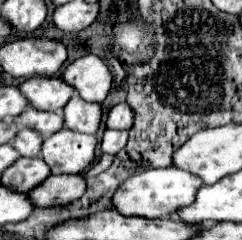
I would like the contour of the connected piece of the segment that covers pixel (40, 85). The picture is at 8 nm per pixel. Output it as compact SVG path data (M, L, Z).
M58 76L28 78L18 86L18 90L32 108L50 112L60 112L64 104L74 96L74 88Z

